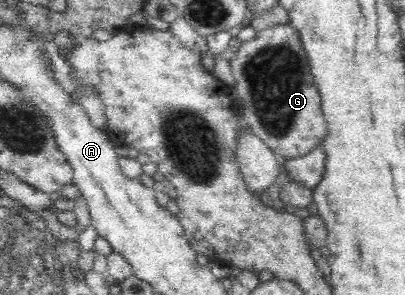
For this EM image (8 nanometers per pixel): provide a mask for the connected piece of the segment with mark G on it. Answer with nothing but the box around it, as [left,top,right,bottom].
[230,24,328,159]

